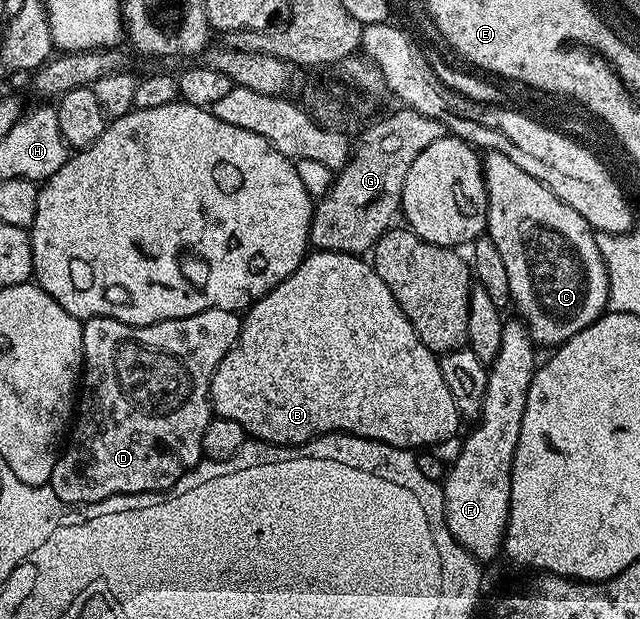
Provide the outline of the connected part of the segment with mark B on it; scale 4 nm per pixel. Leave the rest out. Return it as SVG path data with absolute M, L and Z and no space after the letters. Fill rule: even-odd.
M310 251L288 279L281 281L272 291L268 291L261 299L245 310L242 326L238 332L236 343L220 359L216 371L210 380L210 408L224 419L236 419L240 427L251 438L268 444L295 446L305 445L315 437L324 433L351 433L357 437L367 437L380 443L388 443L397 449L422 451L425 445L438 445L441 441L450 441L458 433L460 418L456 411L456 403L452 403L452 395L444 383L444 375L438 366L439 358L416 335L412 323L400 311L400 303L388 291L384 279L376 275L373 264L369 260L353 253L331 253L329 251Z

